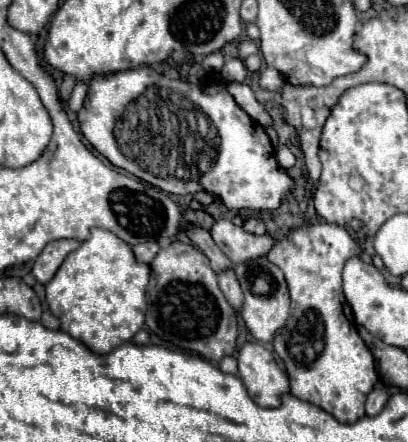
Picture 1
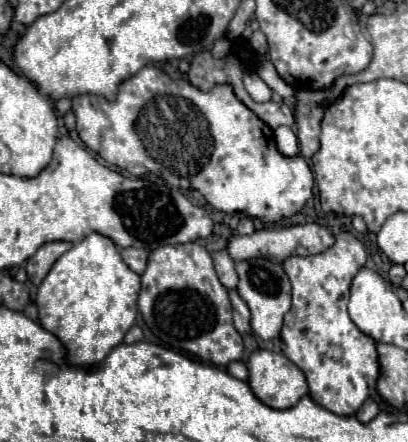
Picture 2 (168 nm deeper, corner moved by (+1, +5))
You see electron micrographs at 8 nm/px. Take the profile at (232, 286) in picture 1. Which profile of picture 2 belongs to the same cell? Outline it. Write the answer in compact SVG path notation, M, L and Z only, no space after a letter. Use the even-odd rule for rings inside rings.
M233 288L229 290L229 298L231 298L231 304L233 304L233 322L235 322L235 328L239 334L245 334L245 332L251 332L251 326L249 326L249 308L247 304L241 300L239 292Z

